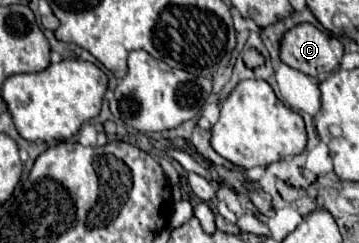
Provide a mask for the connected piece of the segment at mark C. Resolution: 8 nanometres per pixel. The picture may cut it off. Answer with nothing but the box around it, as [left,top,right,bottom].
[279,22,343,78]

